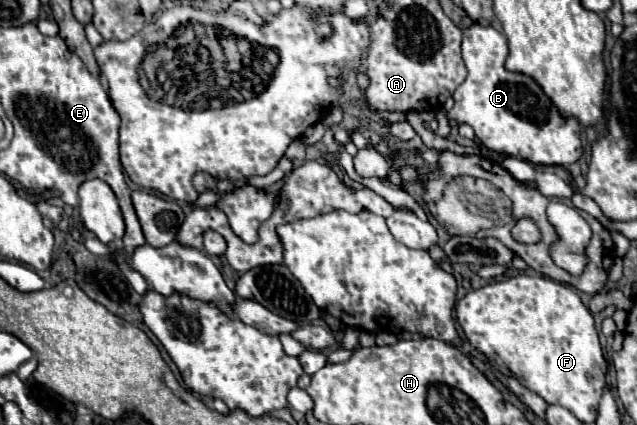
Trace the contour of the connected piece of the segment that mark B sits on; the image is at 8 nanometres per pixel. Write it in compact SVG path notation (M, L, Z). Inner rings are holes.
M474 24L464 30L462 60L468 76L454 92L454 108L448 110L448 118L458 120L460 124L470 124L476 138L494 152L542 166L574 164L582 156L578 120L564 120L530 76L506 72L506 56L506 36L496 28Z

